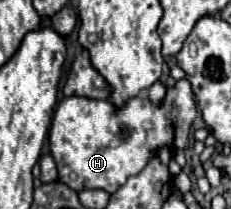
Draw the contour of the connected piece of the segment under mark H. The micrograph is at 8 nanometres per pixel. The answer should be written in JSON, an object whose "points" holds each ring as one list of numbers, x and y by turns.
{"points":[[180,79,176,87,166,91,162,105,154,105,146,97,136,97,130,99,124,109,116,109,110,101,64,97,56,107,48,135,60,181,74,191,116,191,130,175,140,173,150,153,156,153,162,145,184,149,196,113,192,87,186,79]]}

